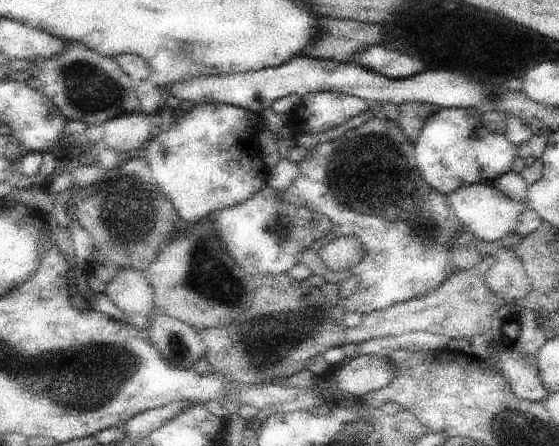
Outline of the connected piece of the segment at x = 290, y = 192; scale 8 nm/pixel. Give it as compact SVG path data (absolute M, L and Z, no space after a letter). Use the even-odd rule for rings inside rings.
M373 116L357 128L349 129L344 135L324 142L310 149L309 155L298 163L300 174L290 188L278 191L282 202L292 202L314 212L324 214L332 220L332 232L317 240L310 248L302 252L301 262L311 273L322 276L325 282L344 282L353 275L360 276L360 289L350 296L345 305L346 310L368 314L386 310L395 304L428 296L455 273L452 260L452 244L464 227L464 222L452 212L448 198L420 174L415 159L415 148L402 132L397 120L388 120L383 116ZM346 236L356 236L364 245L364 258L355 268L334 273L322 262L320 250L329 241Z

